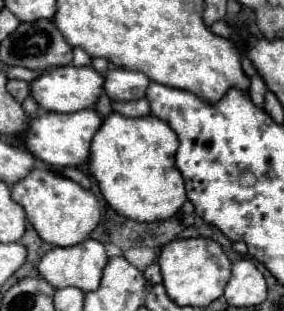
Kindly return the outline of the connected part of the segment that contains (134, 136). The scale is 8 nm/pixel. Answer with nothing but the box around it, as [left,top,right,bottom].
[88,112,188,222]

